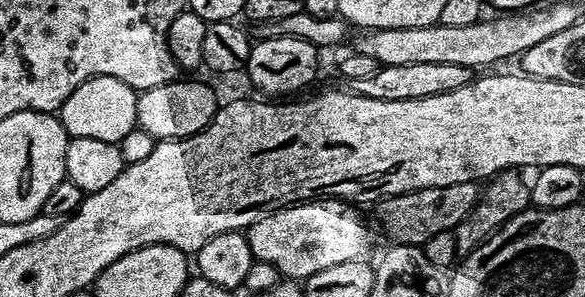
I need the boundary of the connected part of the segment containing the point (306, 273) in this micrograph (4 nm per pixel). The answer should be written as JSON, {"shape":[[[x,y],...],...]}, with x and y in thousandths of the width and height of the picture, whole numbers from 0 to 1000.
{"shape":[[[542,667],[462,714],[421,778],[432,872],[468,889],[492,943],[518,943],[571,889],[621,872],[629,842],[629,761],[609,707],[603,684],[579,667]]]}

